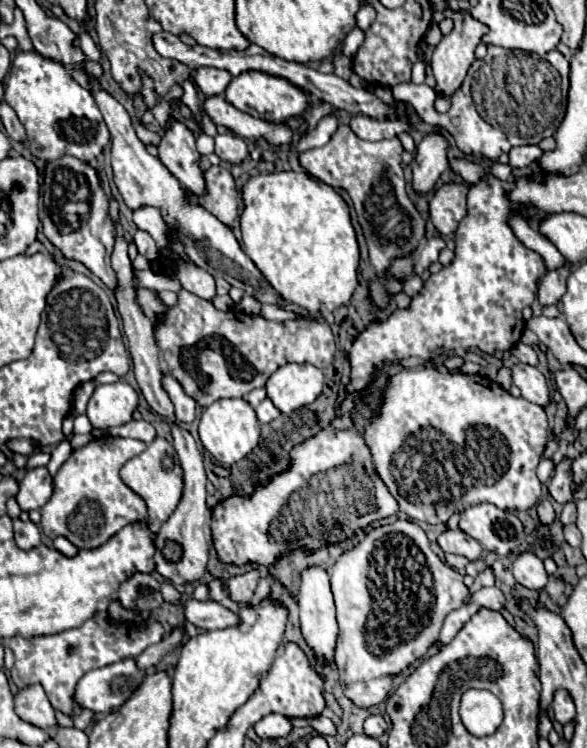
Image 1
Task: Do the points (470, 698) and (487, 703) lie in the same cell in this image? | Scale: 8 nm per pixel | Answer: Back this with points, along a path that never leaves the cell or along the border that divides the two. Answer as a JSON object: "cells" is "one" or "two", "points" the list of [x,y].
{"cells":"one","points":[[479,698]]}

